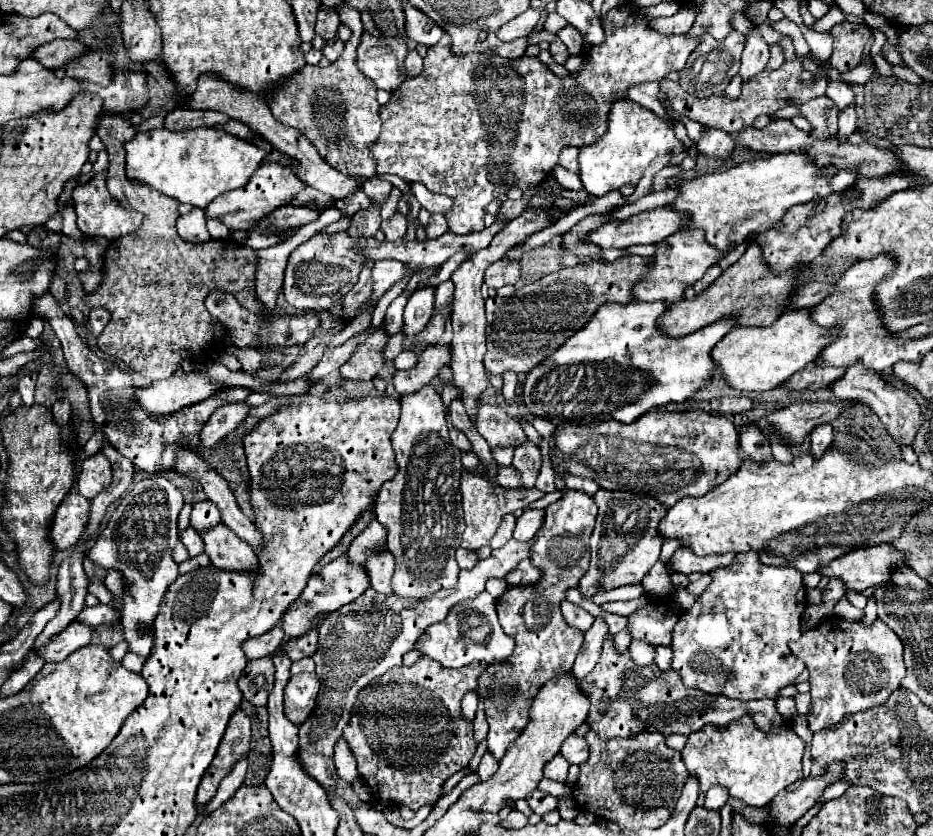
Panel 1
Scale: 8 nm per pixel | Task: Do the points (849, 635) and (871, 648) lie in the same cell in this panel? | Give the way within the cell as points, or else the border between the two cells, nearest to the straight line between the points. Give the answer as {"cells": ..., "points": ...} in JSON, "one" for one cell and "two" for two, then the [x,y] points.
{"cells":"one","points":[[864,635]]}

